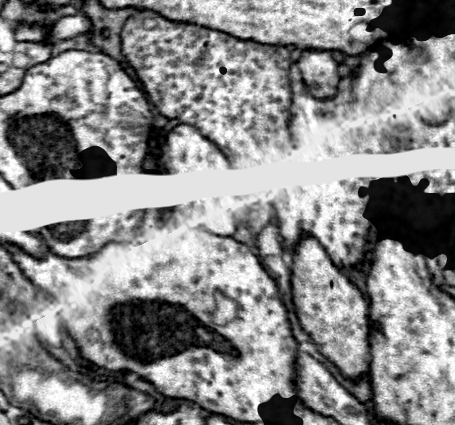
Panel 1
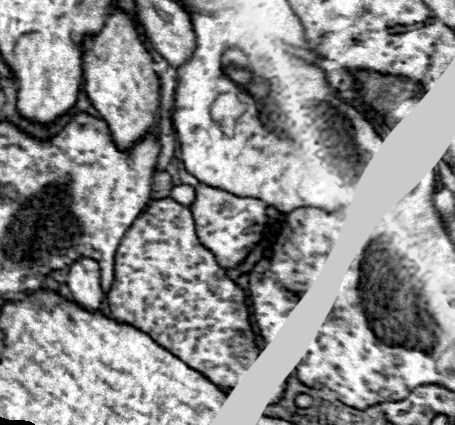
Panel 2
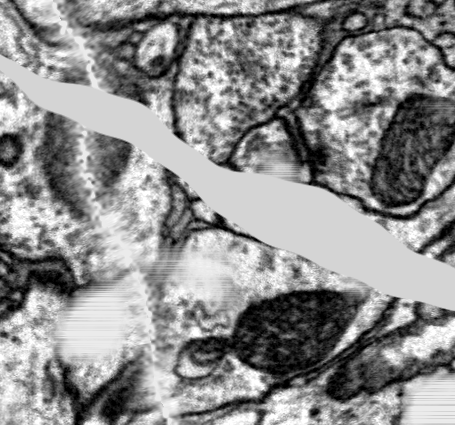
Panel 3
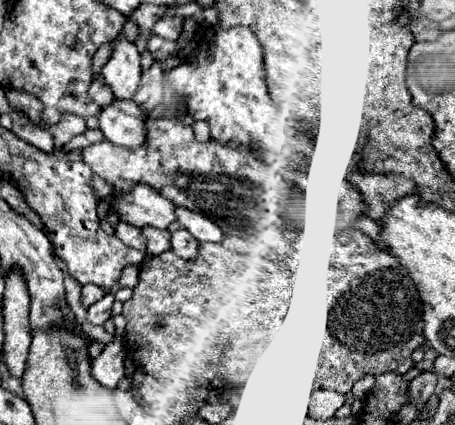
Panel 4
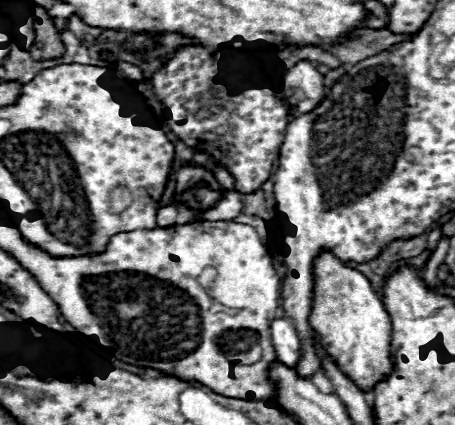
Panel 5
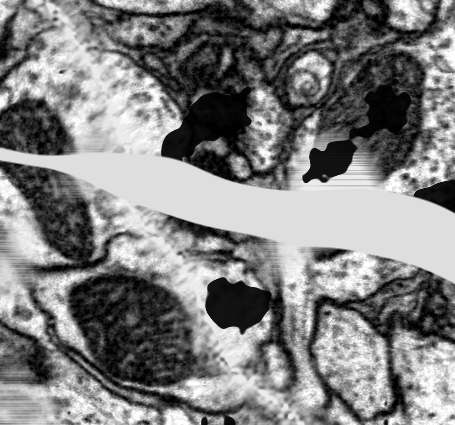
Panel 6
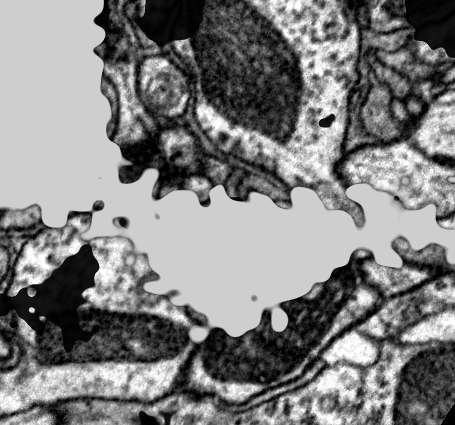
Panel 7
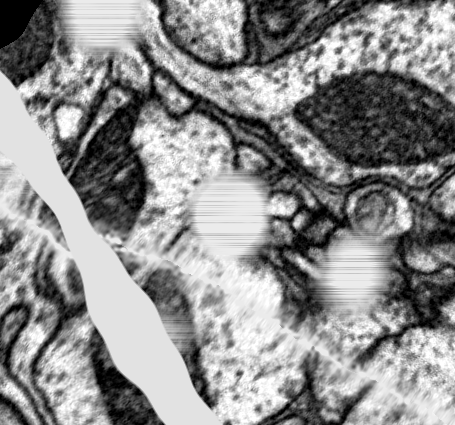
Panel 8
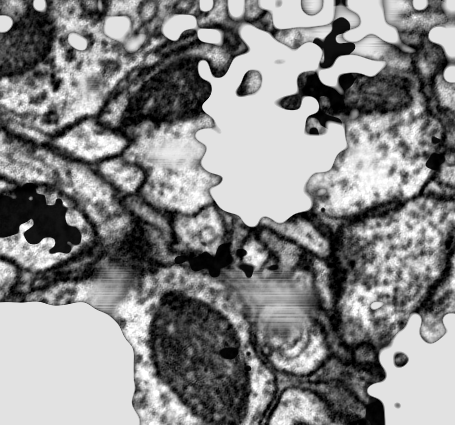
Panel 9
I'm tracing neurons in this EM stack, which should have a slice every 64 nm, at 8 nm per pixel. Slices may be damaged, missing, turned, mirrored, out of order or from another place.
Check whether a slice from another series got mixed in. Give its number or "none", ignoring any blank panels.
4

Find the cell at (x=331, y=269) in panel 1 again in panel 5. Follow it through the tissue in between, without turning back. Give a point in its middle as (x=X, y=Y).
(x=353, y=323)

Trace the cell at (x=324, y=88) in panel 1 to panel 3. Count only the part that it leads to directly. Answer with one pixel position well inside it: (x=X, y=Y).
(x=160, y=44)

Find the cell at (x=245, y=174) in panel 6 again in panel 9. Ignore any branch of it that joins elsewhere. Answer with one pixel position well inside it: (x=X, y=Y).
(x=255, y=252)

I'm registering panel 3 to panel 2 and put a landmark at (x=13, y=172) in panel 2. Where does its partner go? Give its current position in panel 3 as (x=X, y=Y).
(x=40, y=208)

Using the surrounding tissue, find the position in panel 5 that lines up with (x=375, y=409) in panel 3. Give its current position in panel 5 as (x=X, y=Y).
(x=74, y=415)

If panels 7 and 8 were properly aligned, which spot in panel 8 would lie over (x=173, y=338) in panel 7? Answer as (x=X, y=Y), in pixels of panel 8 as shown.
(x=157, y=292)

